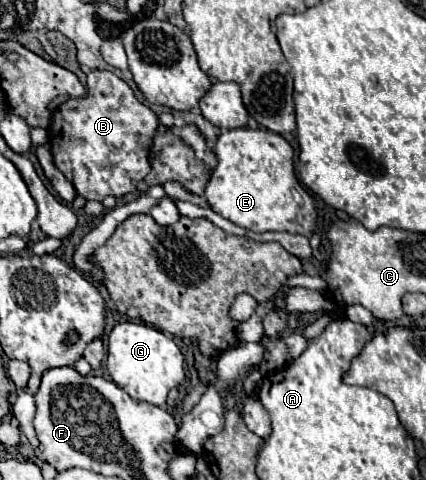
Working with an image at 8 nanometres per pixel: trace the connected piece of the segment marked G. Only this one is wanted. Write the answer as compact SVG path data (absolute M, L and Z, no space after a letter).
M121 322L109 334L107 372L133 400L153 406L165 406L169 390L177 388L185 380L183 354L177 344L161 330L135 322Z

